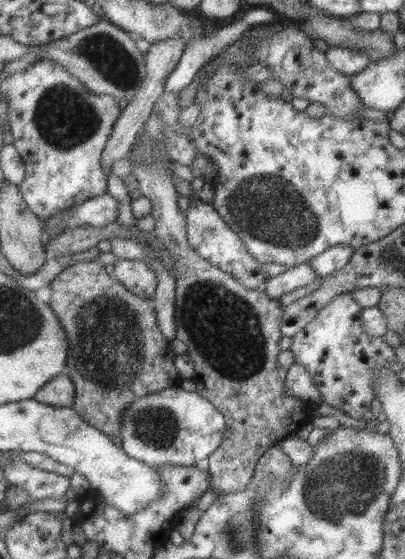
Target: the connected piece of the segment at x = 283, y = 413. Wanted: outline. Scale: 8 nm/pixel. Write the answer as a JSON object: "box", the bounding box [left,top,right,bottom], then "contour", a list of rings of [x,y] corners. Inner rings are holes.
{"box":[127,134,321,495],"contour":[[[137,134],[127,158],[129,160],[130,174],[134,175],[138,183],[139,194],[147,197],[151,203],[151,217],[154,219],[154,236],[163,244],[163,248],[171,255],[170,263],[174,270],[175,296],[174,296],[174,323],[176,326],[175,338],[186,345],[187,356],[193,361],[194,373],[192,383],[194,392],[200,397],[210,400],[210,403],[224,416],[226,422],[225,433],[220,446],[214,453],[210,453],[204,463],[210,476],[209,491],[215,495],[232,494],[244,490],[252,482],[252,475],[258,459],[266,449],[274,446],[284,437],[295,435],[296,431],[310,423],[312,405],[317,403],[304,401],[299,397],[288,395],[283,390],[283,379],[286,373],[284,368],[275,364],[276,355],[280,351],[278,339],[282,310],[291,301],[304,297],[320,287],[321,278],[312,283],[295,289],[290,293],[270,299],[262,289],[248,289],[238,283],[237,279],[230,277],[220,268],[210,265],[210,262],[201,258],[189,246],[185,236],[185,214],[176,204],[177,192],[174,190],[171,173],[163,168],[163,163],[156,159],[157,147],[154,142],[146,138],[139,138]]]}

